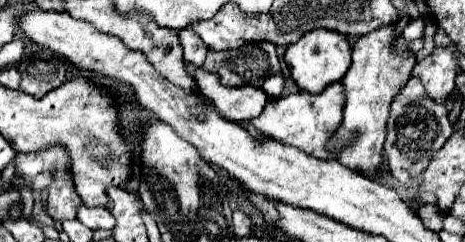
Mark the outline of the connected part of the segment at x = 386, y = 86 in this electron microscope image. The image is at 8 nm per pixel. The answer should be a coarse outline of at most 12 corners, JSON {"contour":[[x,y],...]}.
{"contour":[[373,30],[341,80],[327,160],[365,176],[383,162],[389,98],[415,66]]}

